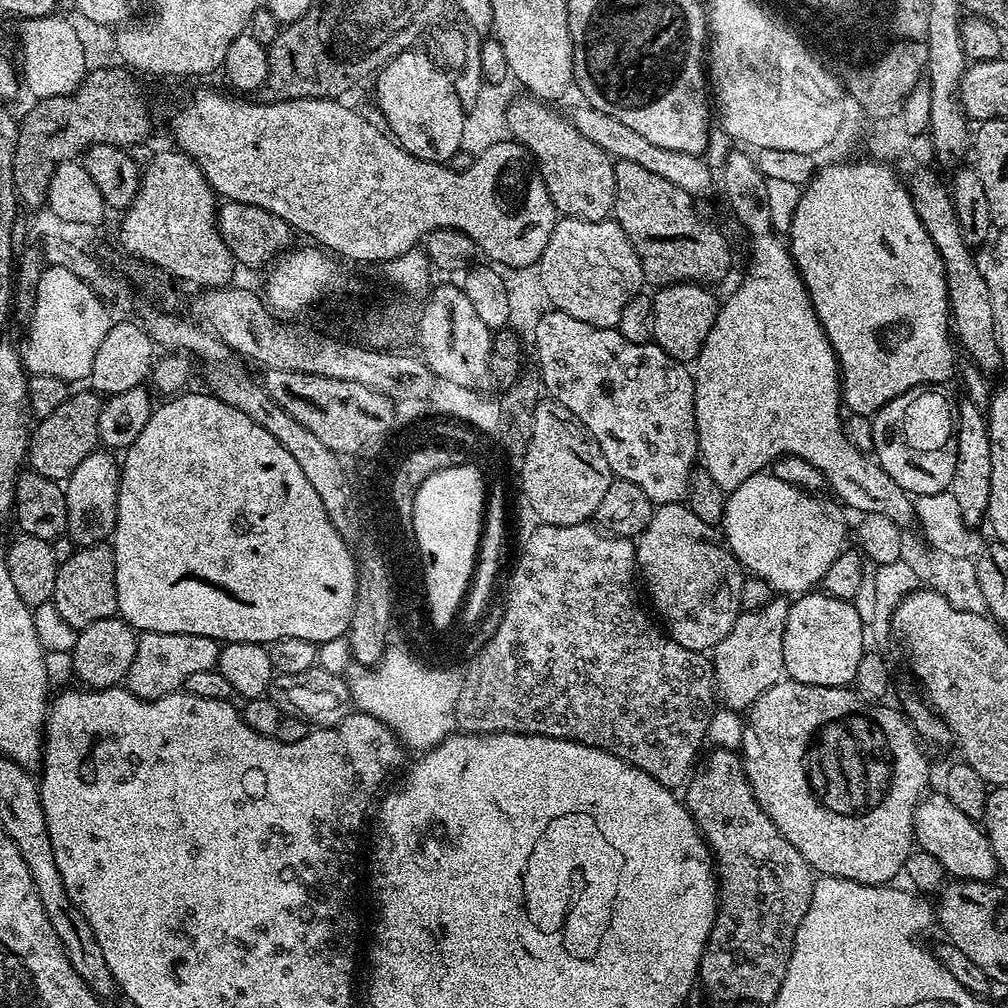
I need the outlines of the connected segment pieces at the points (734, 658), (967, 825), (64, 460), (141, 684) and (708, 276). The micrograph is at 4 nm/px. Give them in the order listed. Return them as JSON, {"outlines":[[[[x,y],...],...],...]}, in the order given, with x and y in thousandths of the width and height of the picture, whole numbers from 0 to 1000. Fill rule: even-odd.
{"outlines":[[[[771,590],[756,605],[735,606],[724,627],[704,647],[708,687],[719,703],[737,707],[745,702],[764,681],[768,681],[779,670],[776,653],[776,629],[778,614],[782,608],[783,592]]],[[[921,788],[909,799],[909,810],[905,813],[905,824],[912,844],[927,847],[941,870],[950,873],[983,874],[989,868],[990,858],[986,843],[980,834],[980,826],[969,814],[964,813],[942,792],[936,788]]],[[[72,388],[54,411],[43,414],[40,421],[31,426],[28,434],[27,459],[31,467],[42,470],[46,474],[57,478],[66,477],[71,467],[81,458],[81,454],[88,452],[90,448],[96,447],[100,439],[98,433],[98,411],[101,397],[94,388],[87,389]]],[[[139,627],[135,633],[135,648],[133,657],[129,657],[129,663],[125,672],[126,686],[132,687],[138,694],[156,694],[162,690],[168,690],[171,687],[180,686],[188,673],[188,669],[196,665],[208,665],[218,658],[219,640],[212,633],[200,629],[169,629],[168,627]]],[[[611,159],[611,199],[609,217],[629,244],[644,283],[696,282],[710,284],[726,266],[722,238],[690,211],[691,200],[654,173],[647,173],[630,161]]]]}

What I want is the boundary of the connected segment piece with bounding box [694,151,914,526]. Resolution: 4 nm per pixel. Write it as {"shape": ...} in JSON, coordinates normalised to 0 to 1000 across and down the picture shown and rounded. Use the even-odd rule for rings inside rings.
{"shape":[[[726,151],[718,159],[718,194],[731,220],[746,233],[742,242],[742,271],[731,284],[730,291],[713,303],[708,323],[704,331],[700,331],[700,339],[688,358],[690,439],[696,463],[713,484],[725,486],[736,482],[740,474],[765,465],[778,452],[791,452],[812,462],[820,483],[825,483],[842,505],[850,504],[853,510],[879,510],[888,520],[904,521],[906,493],[891,482],[868,455],[857,453],[858,449],[843,436],[835,413],[833,417],[835,382],[829,348],[810,314],[785,249],[767,229],[759,175],[751,167],[751,160],[738,151]]]}

